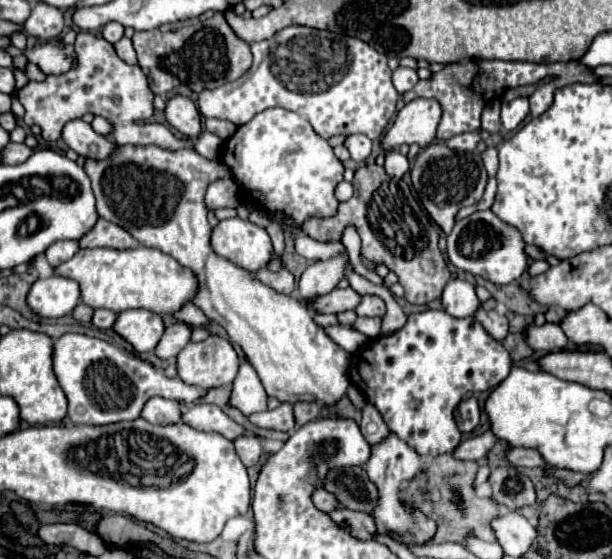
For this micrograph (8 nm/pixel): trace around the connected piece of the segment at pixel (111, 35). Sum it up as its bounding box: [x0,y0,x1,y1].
[102,22,124,44]

